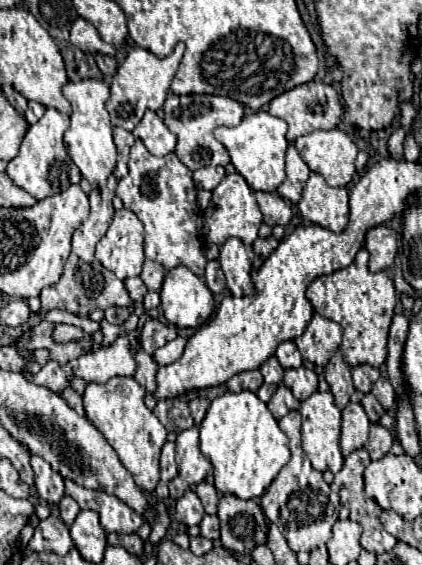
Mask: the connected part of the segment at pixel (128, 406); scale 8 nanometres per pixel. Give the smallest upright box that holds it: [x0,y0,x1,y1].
[83,378,167,492]

